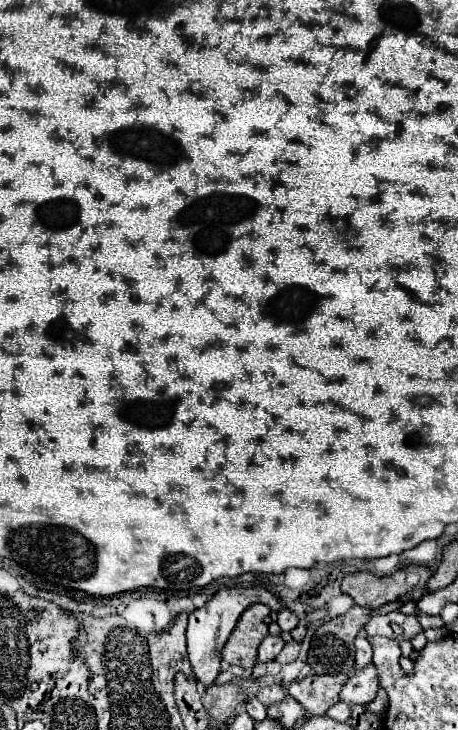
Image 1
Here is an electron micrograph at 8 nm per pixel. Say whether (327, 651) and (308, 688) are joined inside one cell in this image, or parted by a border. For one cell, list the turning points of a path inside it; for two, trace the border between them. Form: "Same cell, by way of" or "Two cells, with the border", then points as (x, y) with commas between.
Two cells, with the border (314, 674), (336, 675), (344, 673), (349, 675)

